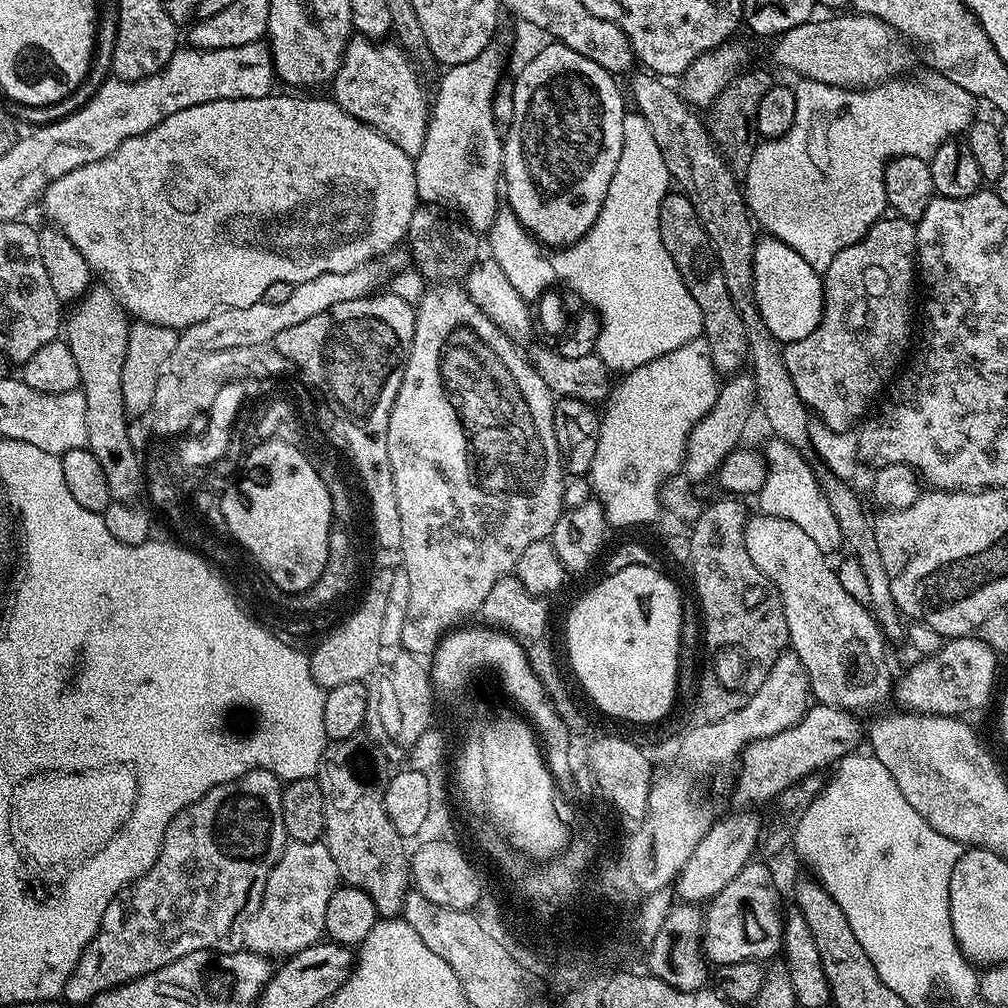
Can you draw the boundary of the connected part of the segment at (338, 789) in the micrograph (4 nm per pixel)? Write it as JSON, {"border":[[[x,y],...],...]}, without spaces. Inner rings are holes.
{"border":[[[356,738],[339,741],[325,749],[318,773],[320,789],[326,802],[326,826],[322,840],[328,845],[330,854],[338,866],[341,881],[347,887],[370,894],[377,917],[396,918],[403,913],[404,903],[410,891],[410,856],[407,851],[404,853],[405,837],[400,836],[398,830],[394,830],[394,822],[390,822],[386,814],[384,756],[380,752],[366,752],[358,741]]]}

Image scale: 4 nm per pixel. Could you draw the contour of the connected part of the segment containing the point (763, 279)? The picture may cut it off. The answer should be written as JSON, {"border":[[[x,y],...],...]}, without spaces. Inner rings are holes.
{"border":[[[757,239],[753,250],[753,298],[756,301],[758,314],[761,315],[770,334],[775,340],[779,340],[781,345],[786,345],[806,338],[806,334],[814,334],[824,309],[824,281],[821,273],[813,264],[806,262],[802,254],[786,246],[782,240],[766,239],[768,240]]]}

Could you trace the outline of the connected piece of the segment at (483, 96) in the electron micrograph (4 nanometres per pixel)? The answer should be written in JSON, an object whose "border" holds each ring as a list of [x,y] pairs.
{"border":[[[473,60],[465,64],[453,64],[440,82],[436,92],[436,104],[431,105],[428,117],[428,133],[419,156],[415,157],[416,194],[421,201],[445,200],[453,204],[473,229],[489,229],[497,214],[498,185],[502,180],[502,132],[496,129],[496,112],[490,92],[480,86],[480,66]]]}

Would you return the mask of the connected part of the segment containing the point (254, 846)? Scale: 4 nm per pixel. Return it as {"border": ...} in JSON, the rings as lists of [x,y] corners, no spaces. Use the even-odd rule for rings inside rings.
{"border":[[[258,768],[244,773],[244,775],[239,776],[236,780],[214,786],[205,796],[198,798],[198,802],[183,808],[170,822],[170,826],[166,826],[160,853],[154,862],[154,866],[150,866],[150,870],[146,870],[144,876],[139,876],[134,881],[131,887],[123,893],[122,899],[115,907],[110,907],[106,910],[106,914],[100,923],[100,929],[96,932],[96,937],[84,947],[82,954],[73,966],[72,972],[68,975],[68,981],[62,993],[63,999],[69,1003],[72,1001],[80,1004],[80,1006],[85,1005],[98,994],[102,994],[111,988],[116,988],[128,980],[137,980],[138,977],[150,974],[154,970],[158,970],[186,954],[219,949],[221,947],[219,944],[223,940],[230,939],[235,932],[237,935],[238,929],[247,924],[249,918],[258,910],[266,890],[266,878],[270,878],[270,870],[274,870],[278,858],[284,853],[285,844],[289,843],[288,831],[284,825],[283,801],[284,793],[280,777],[276,776],[273,772],[267,772],[264,768]]]}

